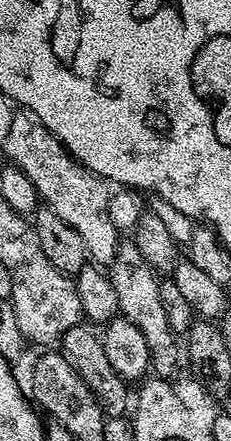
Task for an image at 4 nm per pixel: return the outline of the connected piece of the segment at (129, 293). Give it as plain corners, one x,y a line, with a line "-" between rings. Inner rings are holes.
132,239
122,240
118,244
117,254
108,274
115,287
115,295
119,295
120,316
135,323
135,327
139,327
139,331
143,331
143,339
147,339
152,372
160,378
172,378
172,373
177,369
179,341
167,323
167,314
163,312
163,303
159,299
161,281
158,274
150,268
147,259
143,259
143,255
139,255
139,247

